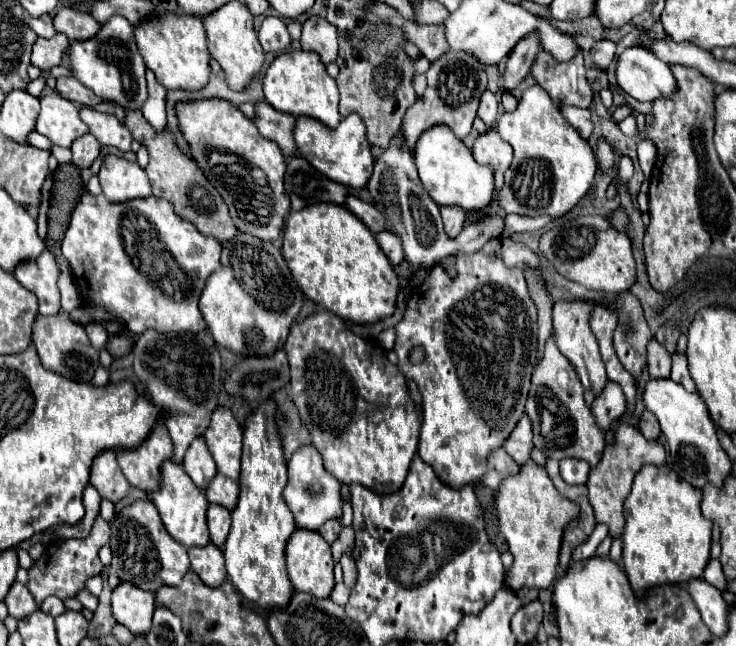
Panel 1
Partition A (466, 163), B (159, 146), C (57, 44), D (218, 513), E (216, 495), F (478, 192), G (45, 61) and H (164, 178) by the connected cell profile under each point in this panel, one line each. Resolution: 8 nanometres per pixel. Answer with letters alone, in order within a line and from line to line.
A F
B H
C G
D
E

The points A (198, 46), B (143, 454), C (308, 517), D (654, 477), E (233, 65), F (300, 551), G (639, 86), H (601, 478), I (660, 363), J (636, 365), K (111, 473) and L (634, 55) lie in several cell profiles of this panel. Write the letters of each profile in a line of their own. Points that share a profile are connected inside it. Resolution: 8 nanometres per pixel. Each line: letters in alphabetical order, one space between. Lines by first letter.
A
B
C
D
E
F
G L
H
I
J
K

